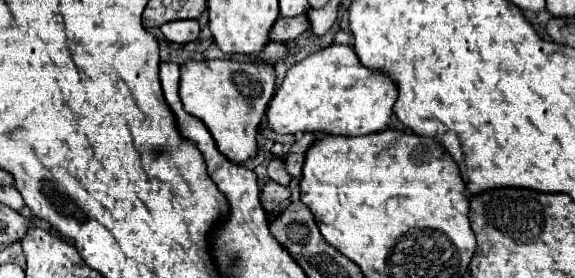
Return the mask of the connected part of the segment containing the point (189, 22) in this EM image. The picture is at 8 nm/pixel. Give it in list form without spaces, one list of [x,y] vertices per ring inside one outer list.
[[[183,19],[183,21],[169,21],[167,25],[161,25],[161,33],[167,41],[185,45],[189,41],[195,41],[199,37],[199,23],[195,19]]]

